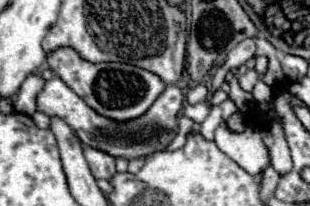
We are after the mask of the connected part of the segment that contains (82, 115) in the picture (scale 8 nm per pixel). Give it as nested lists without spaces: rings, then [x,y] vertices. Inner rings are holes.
[[[55,76],[51,82],[45,82],[41,94],[37,96],[37,106],[47,116],[61,116],[77,132],[79,140],[85,146],[99,148],[115,158],[123,156],[127,160],[133,160],[135,156],[149,156],[153,152],[167,148],[167,144],[179,132],[177,114],[183,108],[183,100],[185,100],[185,96],[183,96],[181,88],[177,84],[169,84],[165,88],[165,92],[153,102],[153,108],[149,108],[149,112],[145,112],[145,116],[141,116],[137,120],[129,120],[129,122],[113,122],[113,120],[93,112],[85,104],[83,98],[79,98],[61,78]]]

